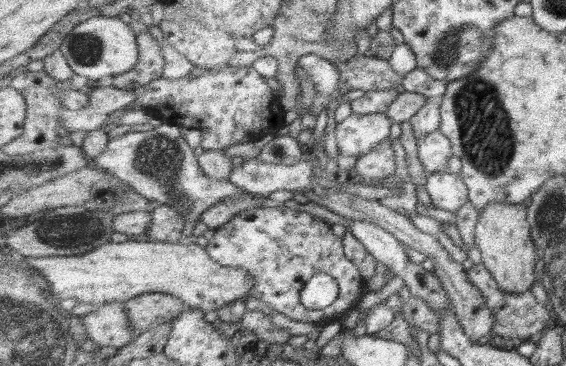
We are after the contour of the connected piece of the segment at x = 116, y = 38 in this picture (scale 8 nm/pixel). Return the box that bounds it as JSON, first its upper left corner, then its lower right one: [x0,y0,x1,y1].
[60,16,139,83]

